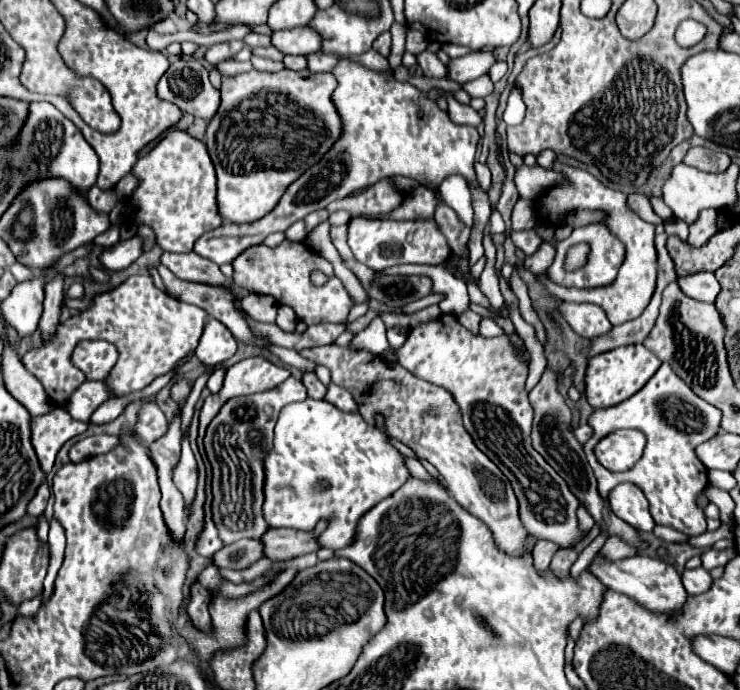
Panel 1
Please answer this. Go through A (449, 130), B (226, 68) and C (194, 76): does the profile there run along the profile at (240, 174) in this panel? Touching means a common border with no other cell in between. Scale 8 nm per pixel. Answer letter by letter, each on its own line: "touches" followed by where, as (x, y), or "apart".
A: touches (311, 165)
B: touches (236, 75)
C: touches (218, 107)

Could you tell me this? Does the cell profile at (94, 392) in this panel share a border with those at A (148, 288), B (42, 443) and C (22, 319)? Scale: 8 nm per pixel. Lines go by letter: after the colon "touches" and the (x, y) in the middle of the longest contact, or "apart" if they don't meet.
A: touches (74, 390)
B: touches (76, 419)
C: apart

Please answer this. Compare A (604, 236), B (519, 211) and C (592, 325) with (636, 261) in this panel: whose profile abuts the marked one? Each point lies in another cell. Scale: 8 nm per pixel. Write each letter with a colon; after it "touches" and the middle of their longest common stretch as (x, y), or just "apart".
A: touches (598, 286)
B: touches (534, 212)
C: touches (592, 303)

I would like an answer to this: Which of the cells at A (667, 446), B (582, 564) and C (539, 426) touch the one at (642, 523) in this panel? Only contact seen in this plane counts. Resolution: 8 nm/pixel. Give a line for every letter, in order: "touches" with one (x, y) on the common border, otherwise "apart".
A: touches (642, 493)
B: apart
C: touches (620, 517)

